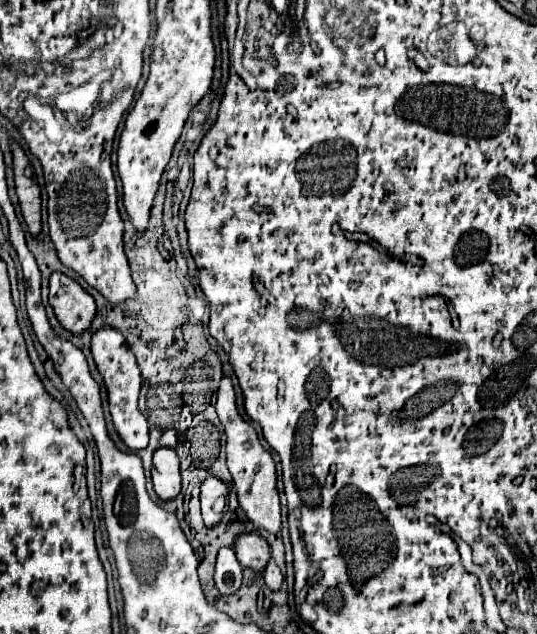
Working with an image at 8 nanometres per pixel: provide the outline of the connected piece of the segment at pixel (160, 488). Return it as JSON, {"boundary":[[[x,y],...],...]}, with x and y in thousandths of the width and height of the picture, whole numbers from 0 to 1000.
{"boundary":[[[294,707],[283,719],[283,760],[294,785],[317,789],[335,779],[335,726],[320,707]]]}

